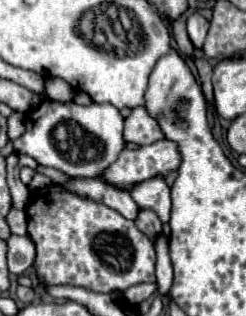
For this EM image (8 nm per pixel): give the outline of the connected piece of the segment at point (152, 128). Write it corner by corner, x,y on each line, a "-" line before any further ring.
144,106
134,108
134,112
126,118
124,140
138,146
162,140
162,130
158,130
158,122
154,122
154,118
146,114

